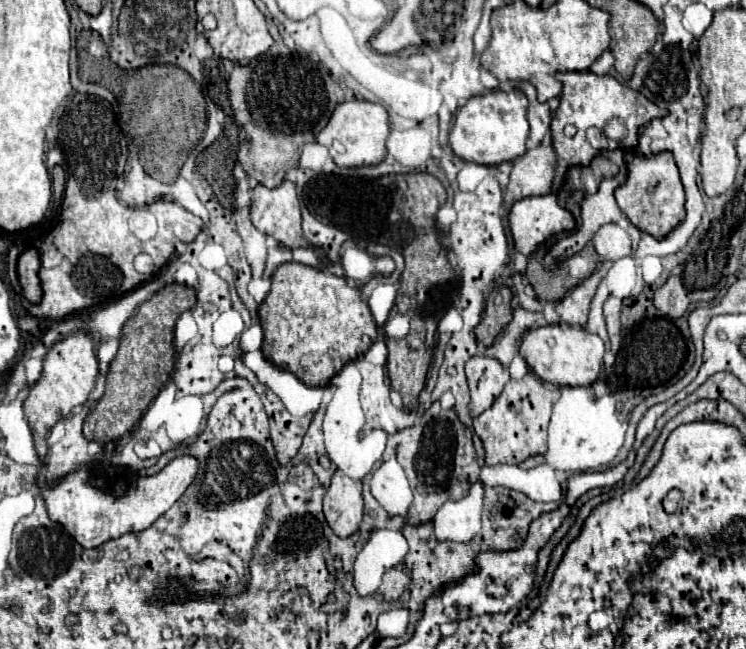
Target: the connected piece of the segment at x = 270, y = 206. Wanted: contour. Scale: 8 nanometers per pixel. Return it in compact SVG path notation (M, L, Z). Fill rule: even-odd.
M285 180L281 186L277 186L273 190L265 188L261 184L255 186L253 204L251 204L251 222L259 232L273 236L279 244L283 244L287 248L307 248L309 246L301 232L301 206L297 200L295 184L289 180Z

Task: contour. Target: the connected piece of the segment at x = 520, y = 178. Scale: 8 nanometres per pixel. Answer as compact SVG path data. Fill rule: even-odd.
M539 144L527 150L523 156L513 160L511 182L505 190L505 208L509 210L513 202L527 196L543 196L551 192L555 176L557 154L553 146Z

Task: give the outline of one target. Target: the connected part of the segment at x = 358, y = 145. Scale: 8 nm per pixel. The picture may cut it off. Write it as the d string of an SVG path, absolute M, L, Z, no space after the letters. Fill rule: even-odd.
M349 100L335 108L327 126L317 134L317 142L325 146L341 168L361 168L361 166L375 166L385 156L385 140L389 136L389 122L387 110L381 104L373 104L367 100Z

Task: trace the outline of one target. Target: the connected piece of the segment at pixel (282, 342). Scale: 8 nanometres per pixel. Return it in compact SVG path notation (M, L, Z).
M285 262L277 268L277 272L273 274L271 292L259 306L259 318L261 318L261 328L265 334L263 338L265 358L277 368L293 372L307 386L327 386L331 378L347 362L363 356L377 336L377 326L371 316L371 310L363 302L357 288L349 286L345 278L339 278L335 274L327 274L323 270L297 264L297 262Z

